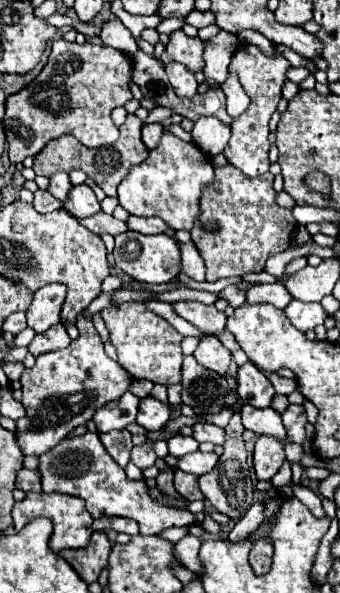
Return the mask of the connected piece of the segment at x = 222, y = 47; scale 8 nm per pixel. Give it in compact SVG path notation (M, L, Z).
M220 30L214 38L208 40L208 50L206 50L206 68L204 76L214 80L218 86L222 86L228 78L228 62L232 56L232 50L238 46L238 36L232 32Z

